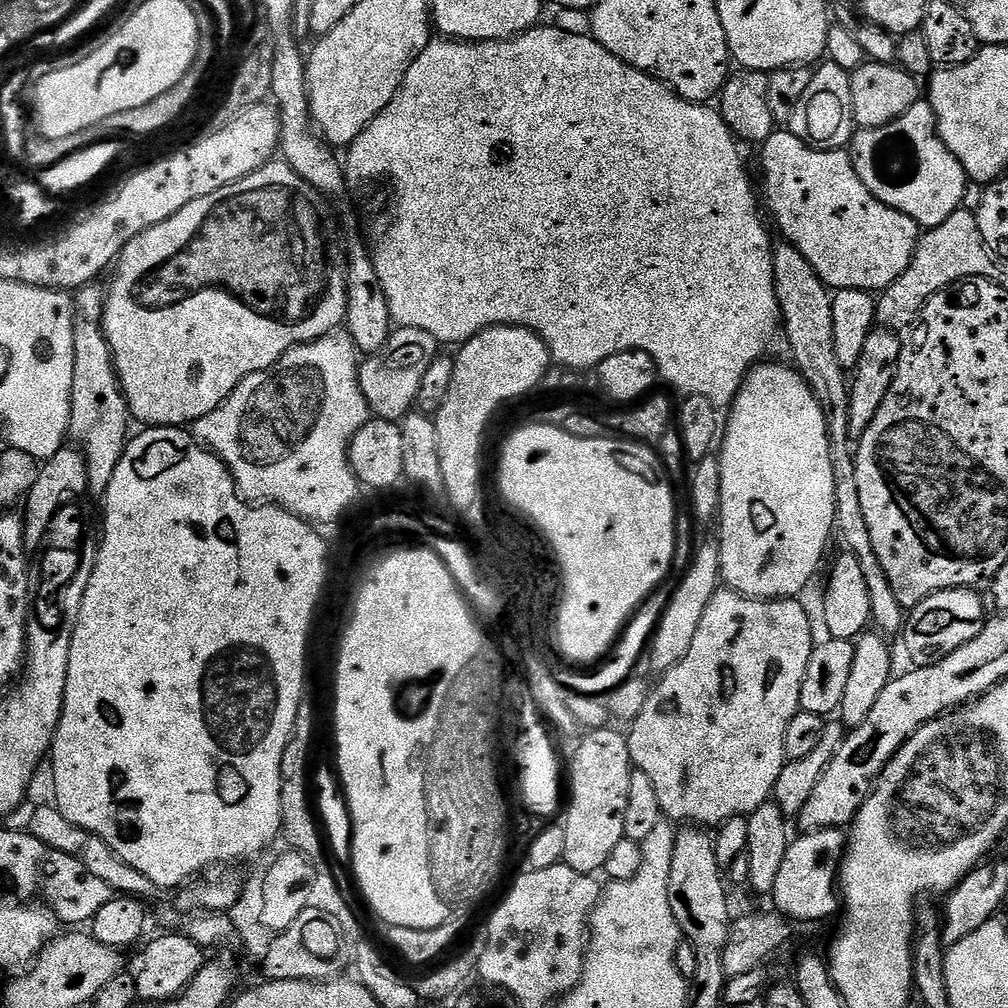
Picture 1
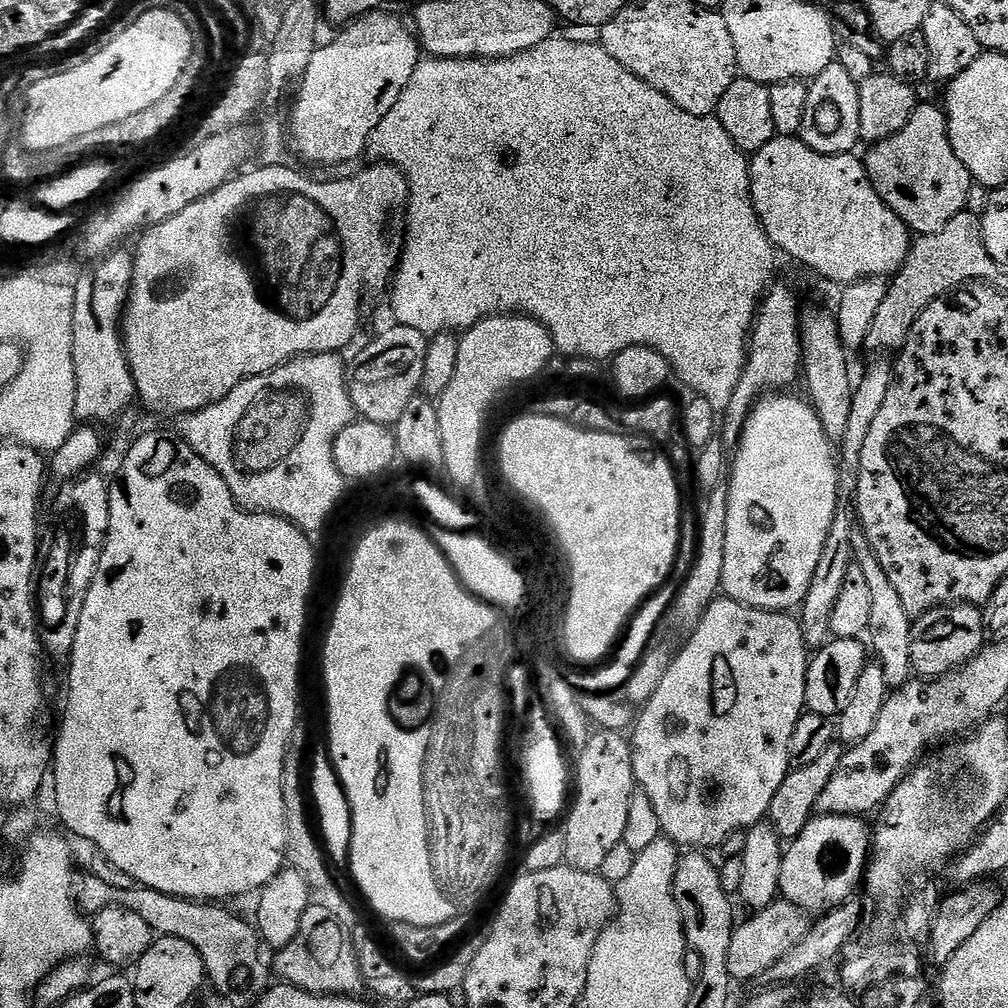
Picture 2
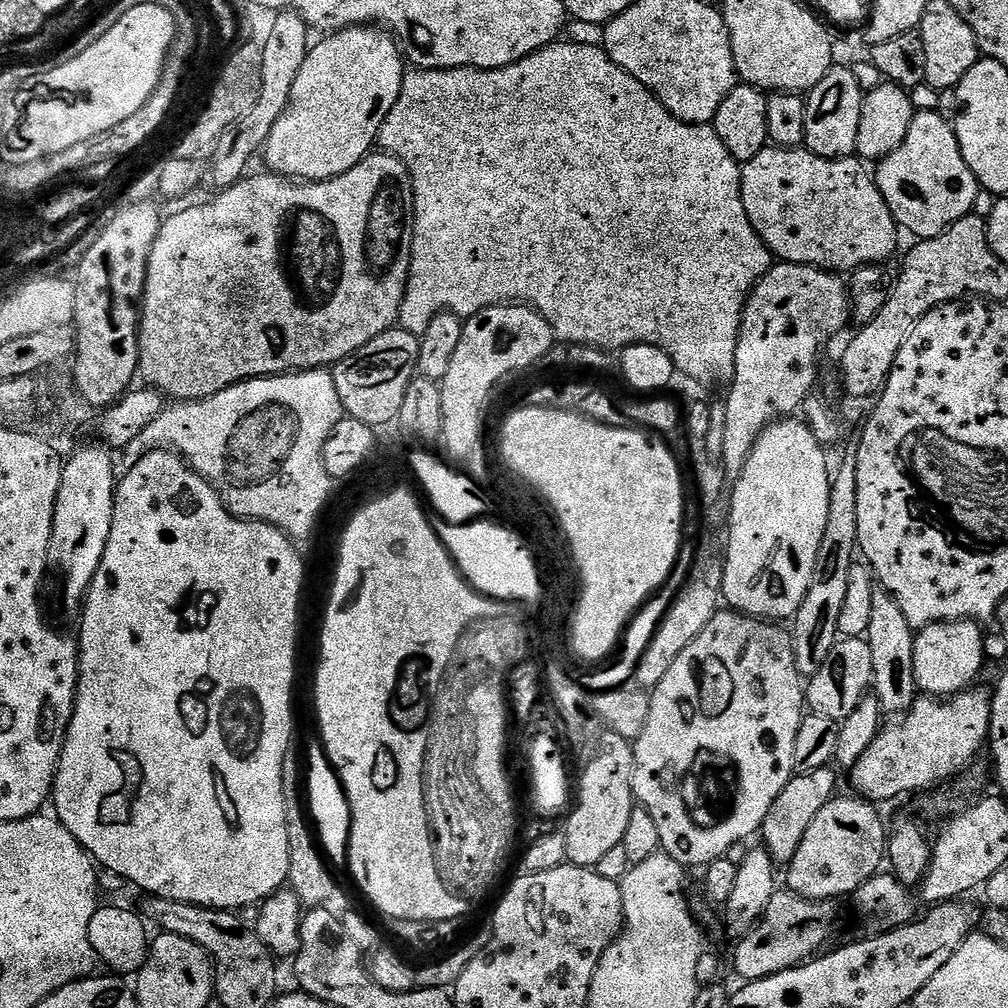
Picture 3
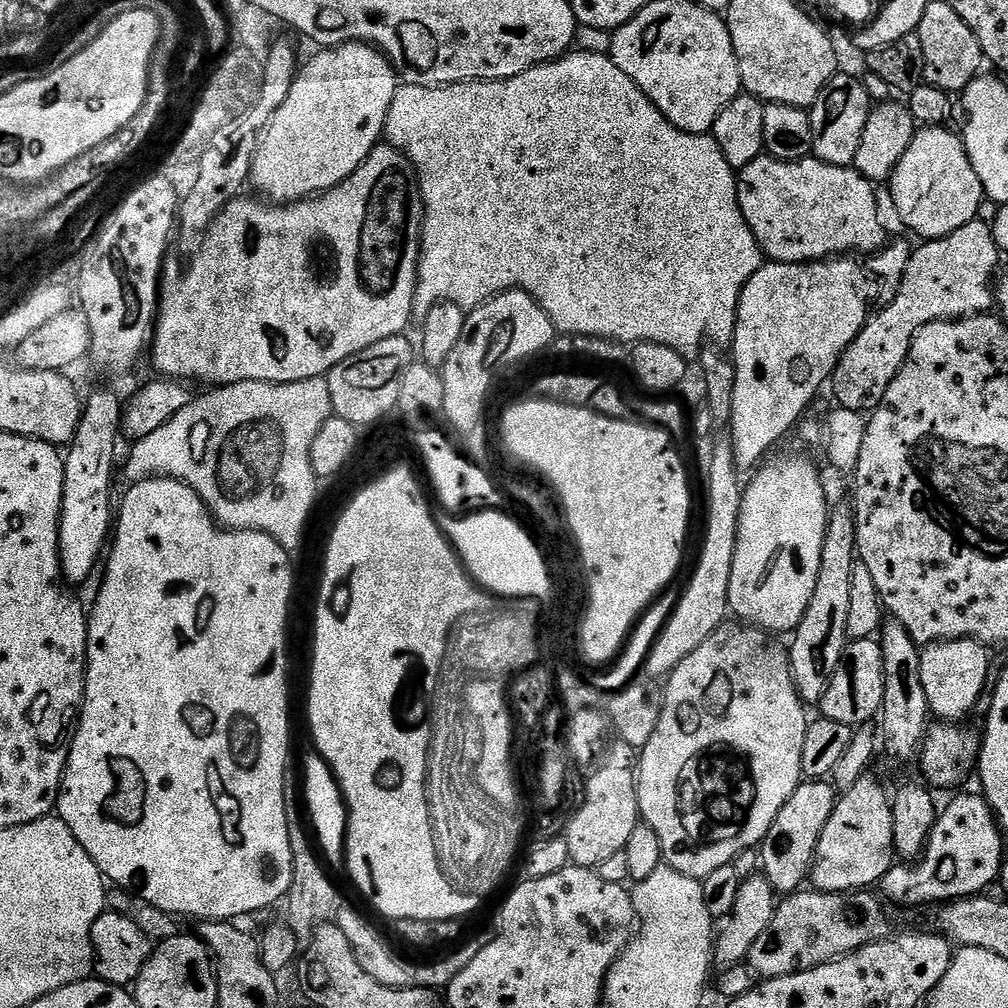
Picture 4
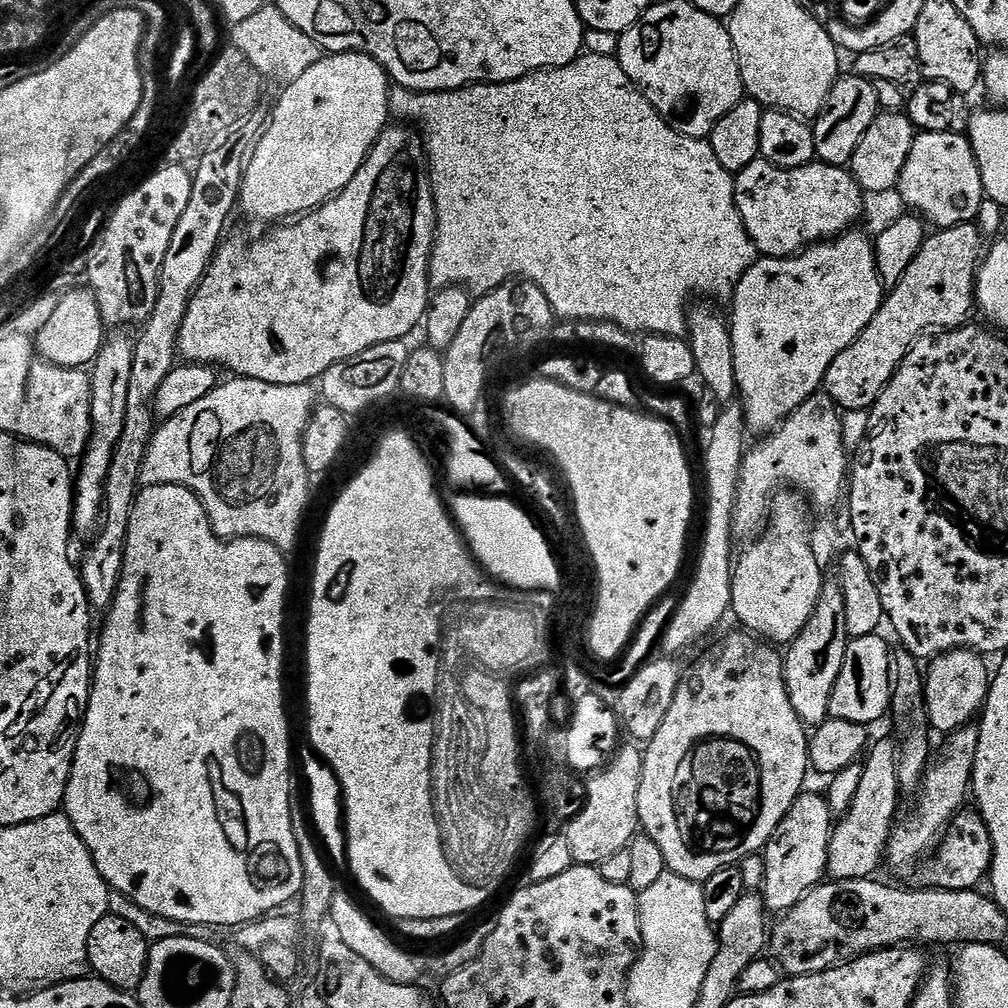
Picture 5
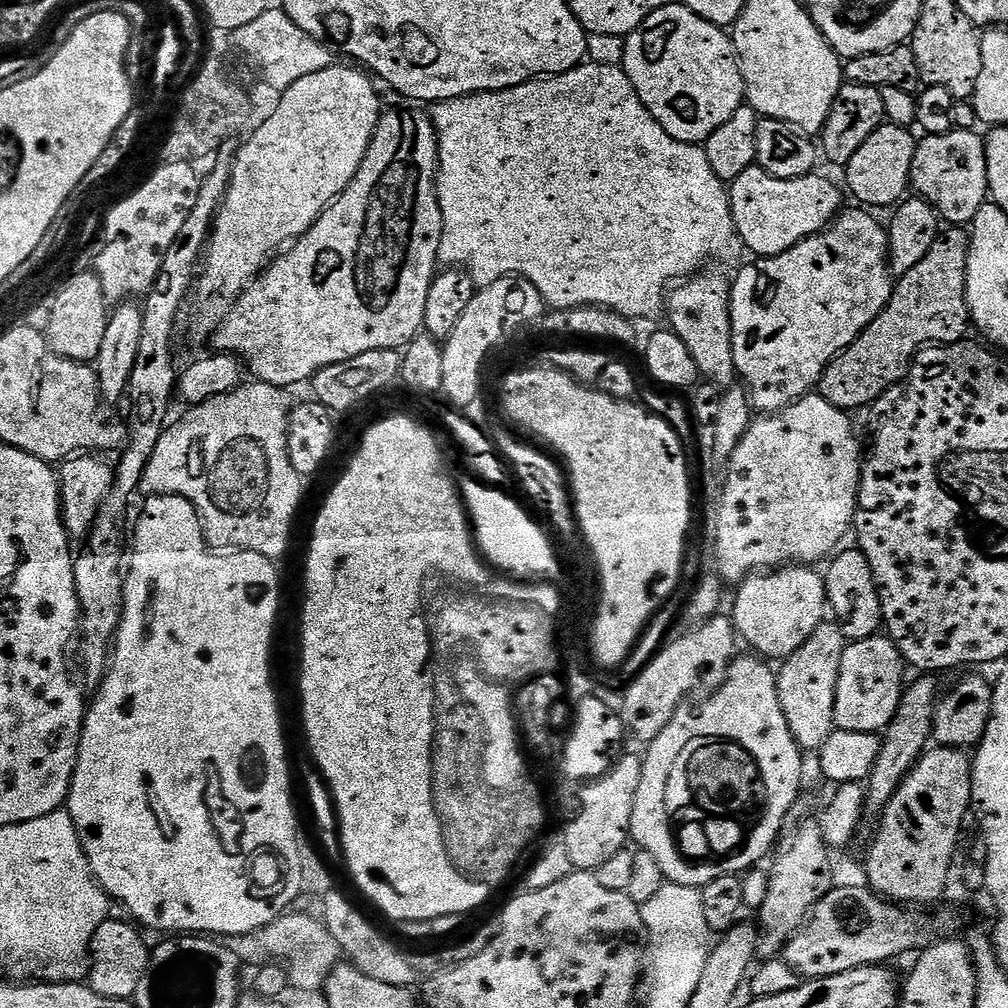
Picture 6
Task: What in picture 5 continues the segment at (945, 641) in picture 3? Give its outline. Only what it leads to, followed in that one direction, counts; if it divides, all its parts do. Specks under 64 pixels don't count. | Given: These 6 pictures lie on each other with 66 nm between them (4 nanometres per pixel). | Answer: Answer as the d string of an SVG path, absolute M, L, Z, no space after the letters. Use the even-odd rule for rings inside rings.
M959 648L957 652L947 652L936 657L927 665L924 677L924 705L928 711L928 722L933 729L942 734L956 732L959 728L973 723L981 715L982 709L988 702L988 686L990 683L990 668L984 665L985 657L979 652L967 648Z

